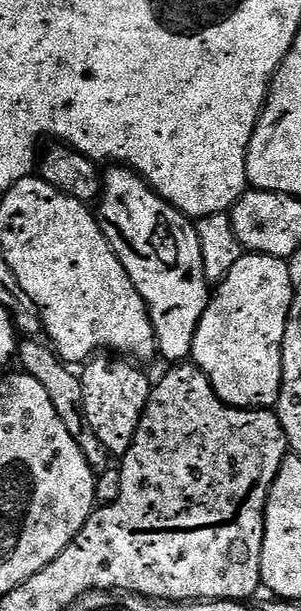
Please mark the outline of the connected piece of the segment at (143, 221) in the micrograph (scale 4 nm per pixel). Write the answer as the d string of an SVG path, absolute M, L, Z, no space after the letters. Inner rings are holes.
M114 165L110 169L110 172L107 170L102 176L102 194L96 207L96 218L104 237L124 265L128 277L132 277L132 285L136 285L140 297L144 297L146 306L150 308L150 320L158 342L158 355L166 358L170 365L189 360L194 353L196 329L212 298L212 287L206 282L204 273L198 228L168 201L161 199L138 172L131 171L125 165Z

